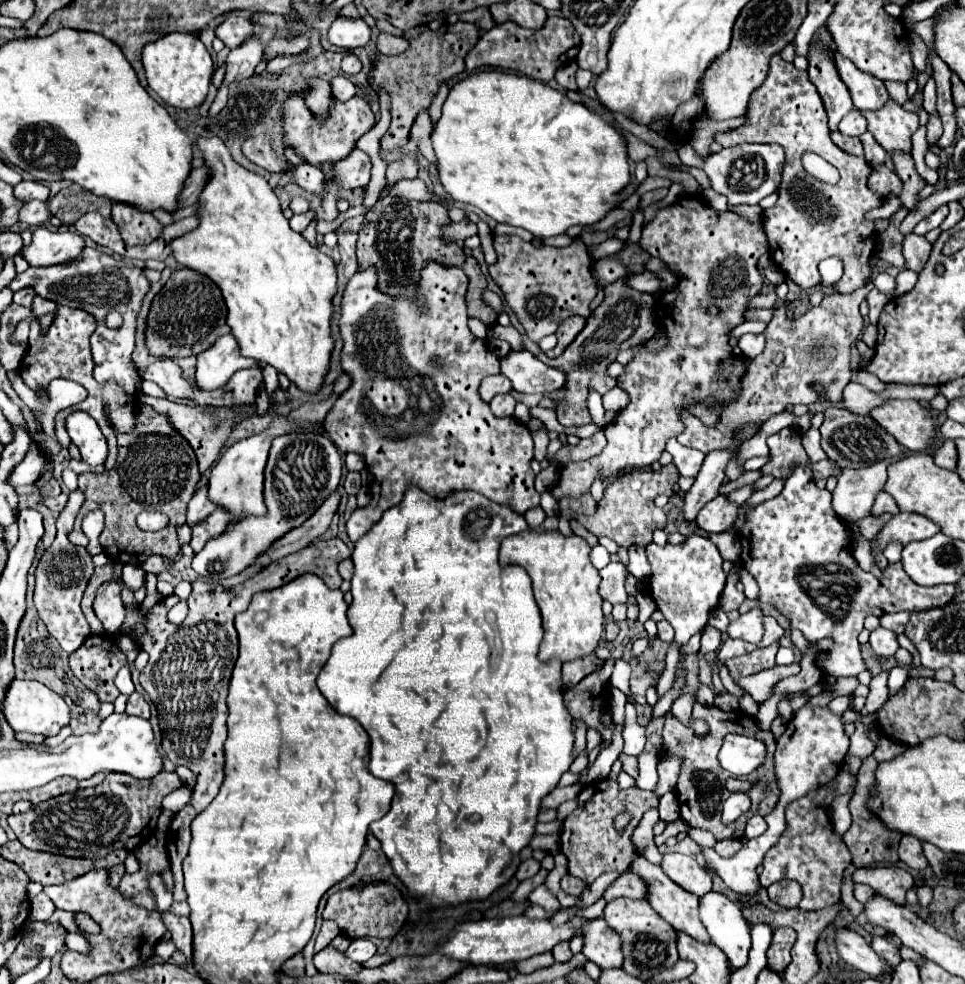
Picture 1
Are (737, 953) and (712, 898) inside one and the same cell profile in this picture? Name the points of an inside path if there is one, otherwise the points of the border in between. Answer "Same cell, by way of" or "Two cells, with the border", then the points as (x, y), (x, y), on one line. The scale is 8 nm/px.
Same cell, by way of (721, 927)

